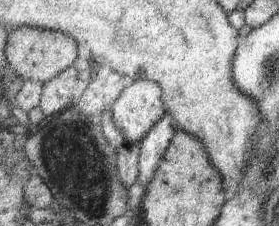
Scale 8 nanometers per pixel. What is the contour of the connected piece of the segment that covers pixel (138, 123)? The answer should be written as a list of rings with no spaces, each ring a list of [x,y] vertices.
[[[149,80],[135,81],[129,86],[113,108],[109,120],[113,122],[119,132],[123,133],[125,141],[139,145],[145,137],[148,137],[151,130],[161,121],[166,114],[164,98],[161,86],[157,82]]]

